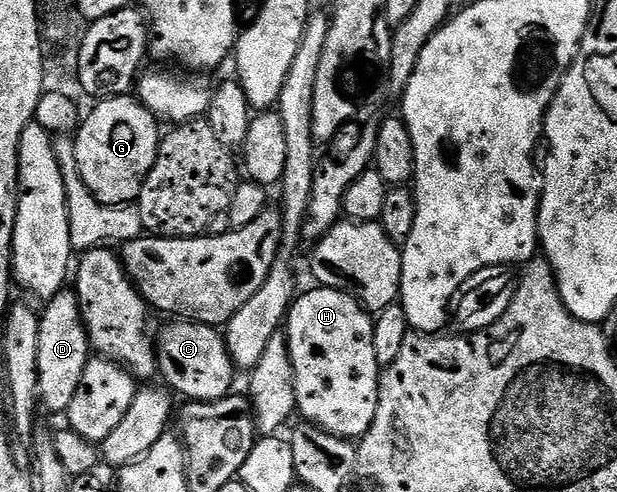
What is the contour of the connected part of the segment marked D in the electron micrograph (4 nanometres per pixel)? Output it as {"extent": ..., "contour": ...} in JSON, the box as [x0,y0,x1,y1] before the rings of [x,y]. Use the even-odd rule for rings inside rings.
{"extent":[36,291,91,413],"contour":[[[77,291],[57,292],[51,300],[45,301],[40,312],[40,354],[36,362],[40,374],[38,399],[45,411],[47,408],[50,412],[66,413],[68,406],[72,406],[76,386],[80,386],[84,366],[91,358],[90,336],[86,332],[86,323],[82,320],[82,307]]]}

